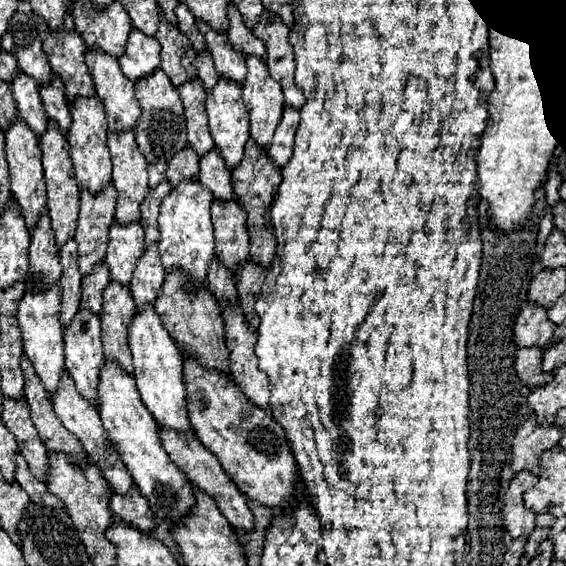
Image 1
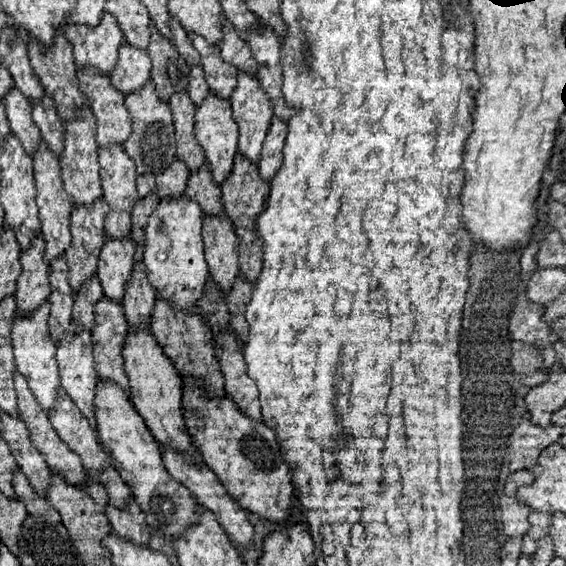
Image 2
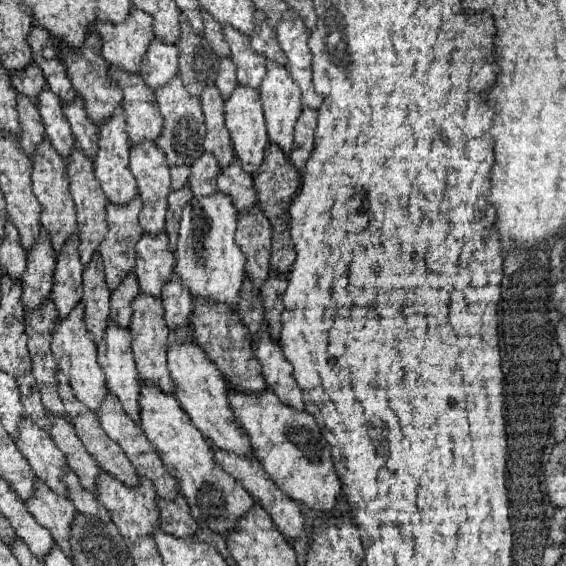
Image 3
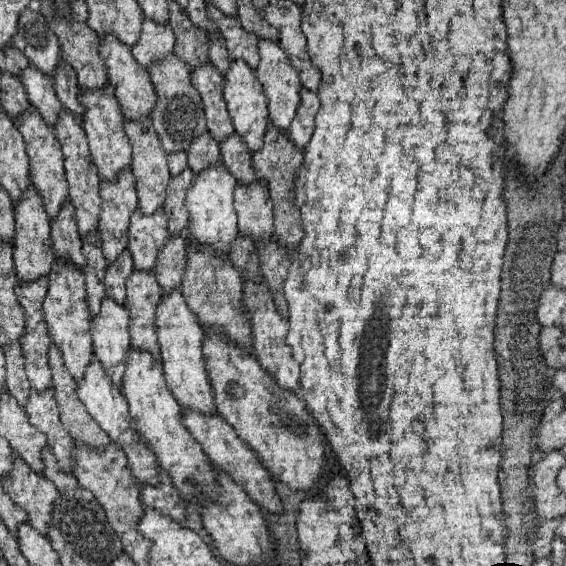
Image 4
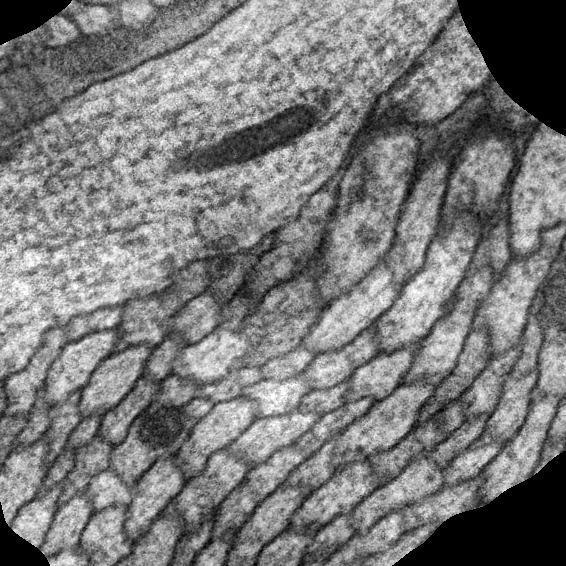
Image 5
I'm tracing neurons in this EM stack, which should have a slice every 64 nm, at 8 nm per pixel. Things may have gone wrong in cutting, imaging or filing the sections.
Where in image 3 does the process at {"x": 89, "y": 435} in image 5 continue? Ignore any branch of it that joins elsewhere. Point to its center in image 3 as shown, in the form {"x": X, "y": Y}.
{"x": 227, "y": 82}

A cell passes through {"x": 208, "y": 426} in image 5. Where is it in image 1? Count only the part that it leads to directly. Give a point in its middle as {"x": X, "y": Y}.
{"x": 130, "y": 177}

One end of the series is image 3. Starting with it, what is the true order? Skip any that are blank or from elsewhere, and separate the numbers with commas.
3, 2, 1, 4, 5

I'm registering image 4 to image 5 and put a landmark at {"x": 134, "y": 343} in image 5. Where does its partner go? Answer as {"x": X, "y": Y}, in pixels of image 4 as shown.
{"x": 265, "y": 136}

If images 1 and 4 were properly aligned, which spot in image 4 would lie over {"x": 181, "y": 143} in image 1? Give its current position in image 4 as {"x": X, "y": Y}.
{"x": 201, "y": 136}

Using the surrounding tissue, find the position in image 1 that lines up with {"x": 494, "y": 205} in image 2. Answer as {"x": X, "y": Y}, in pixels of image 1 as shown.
{"x": 504, "y": 202}

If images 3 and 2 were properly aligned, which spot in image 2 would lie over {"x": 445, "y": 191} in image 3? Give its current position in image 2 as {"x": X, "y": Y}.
{"x": 412, "y": 213}

